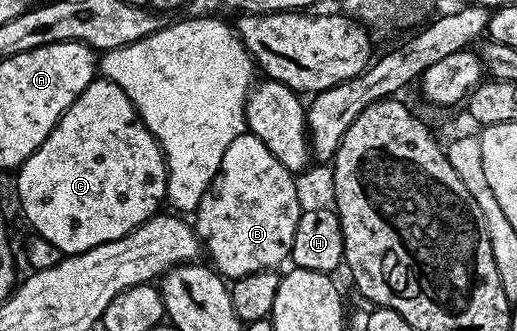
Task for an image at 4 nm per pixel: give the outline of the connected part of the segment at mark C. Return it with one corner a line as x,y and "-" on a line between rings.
94,78
87,86
87,90
83,90
83,94
79,94
79,98
75,98
75,102
61,115
61,121
53,127
51,134
43,142
43,146
39,146
39,150
35,150
35,154
31,154
31,158
27,158
27,162
21,165
16,176
17,196
21,199
21,212
29,219
29,224
33,227
32,231
38,236
47,238
47,242
59,246
59,250
65,256
77,256
80,252
86,252
95,246
103,246
103,242
115,242
115,238
123,238
131,230
138,228
140,224
146,224
152,216
158,215
160,208
157,207
166,199
166,164
161,145
141,120
131,98
115,82
104,78

